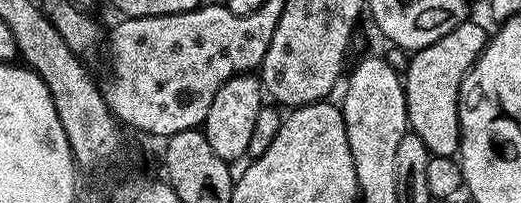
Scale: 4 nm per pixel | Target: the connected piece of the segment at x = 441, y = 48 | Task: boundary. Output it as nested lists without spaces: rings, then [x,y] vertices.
[[[474,19],[462,21],[449,35],[441,35],[437,43],[429,43],[429,47],[414,50],[405,65],[403,78],[403,94],[407,100],[407,124],[410,132],[416,133],[421,143],[432,157],[455,157],[459,151],[459,88],[465,75],[471,70],[483,48],[489,40],[488,30],[483,30]]]

